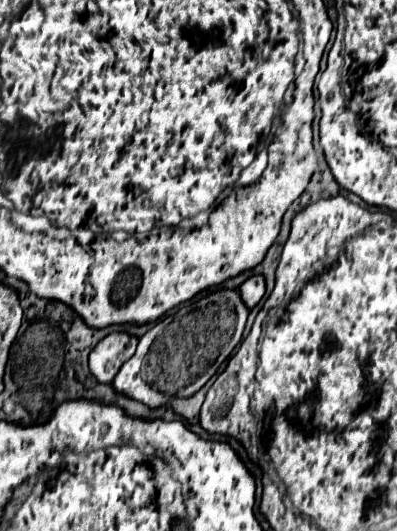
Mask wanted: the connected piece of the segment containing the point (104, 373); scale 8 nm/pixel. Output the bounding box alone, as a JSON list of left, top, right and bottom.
[90,332,138,384]

